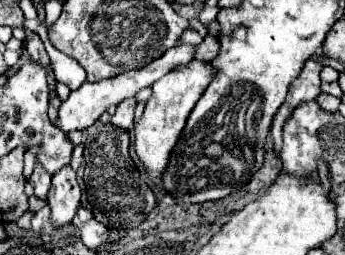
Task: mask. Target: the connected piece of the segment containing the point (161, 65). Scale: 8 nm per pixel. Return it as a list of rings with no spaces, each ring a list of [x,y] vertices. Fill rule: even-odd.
[[[182,43],[182,45],[170,47],[160,59],[154,59],[152,63],[148,63],[148,65],[142,67],[142,69],[126,71],[126,73],[120,73],[120,75],[112,77],[112,79],[104,79],[104,81],[96,81],[96,83],[84,83],[80,89],[72,91],[66,101],[62,101],[62,105],[60,105],[60,117],[58,117],[58,121],[56,121],[54,125],[60,127],[64,133],[70,133],[70,131],[74,131],[74,129],[84,131],[86,127],[90,127],[92,123],[96,123],[96,121],[100,119],[100,115],[102,115],[110,105],[116,107],[120,101],[134,97],[140,89],[152,87],[154,81],[162,79],[162,77],[164,77],[166,73],[170,73],[174,67],[188,65],[188,63],[194,59],[194,55],[196,55],[196,45]]]

